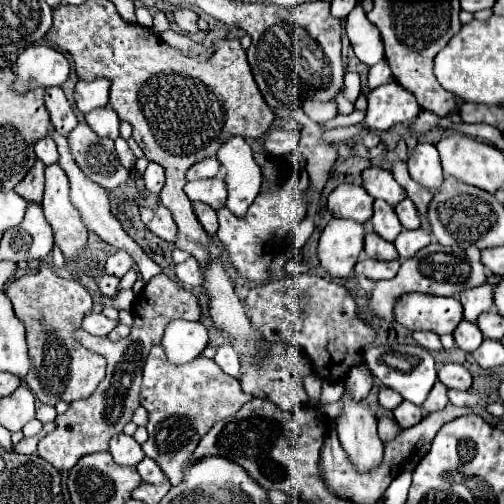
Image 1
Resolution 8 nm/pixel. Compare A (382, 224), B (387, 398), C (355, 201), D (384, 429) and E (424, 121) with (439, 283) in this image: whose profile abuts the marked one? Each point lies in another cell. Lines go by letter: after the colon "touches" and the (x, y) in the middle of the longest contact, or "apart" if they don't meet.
A: apart
B: apart
C: apart
D: apart
E: apart

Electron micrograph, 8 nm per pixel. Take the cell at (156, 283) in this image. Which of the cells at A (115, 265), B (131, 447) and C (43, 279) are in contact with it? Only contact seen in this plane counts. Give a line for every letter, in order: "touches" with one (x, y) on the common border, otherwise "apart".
A: apart
B: touches (111, 438)
C: touches (93, 351)

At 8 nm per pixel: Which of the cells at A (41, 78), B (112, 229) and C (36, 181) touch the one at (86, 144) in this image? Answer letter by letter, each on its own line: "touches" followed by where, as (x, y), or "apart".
A: apart
B: touches (81, 169)
C: apart

